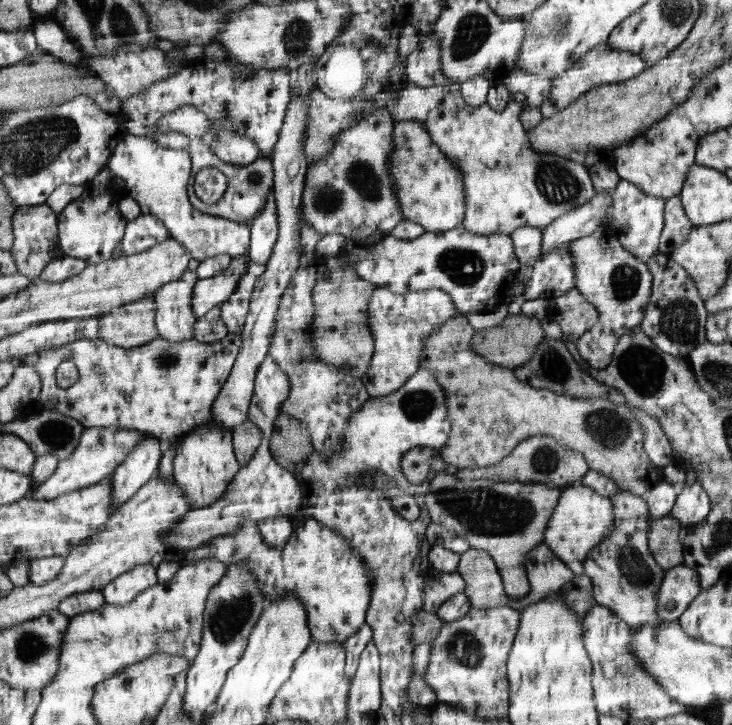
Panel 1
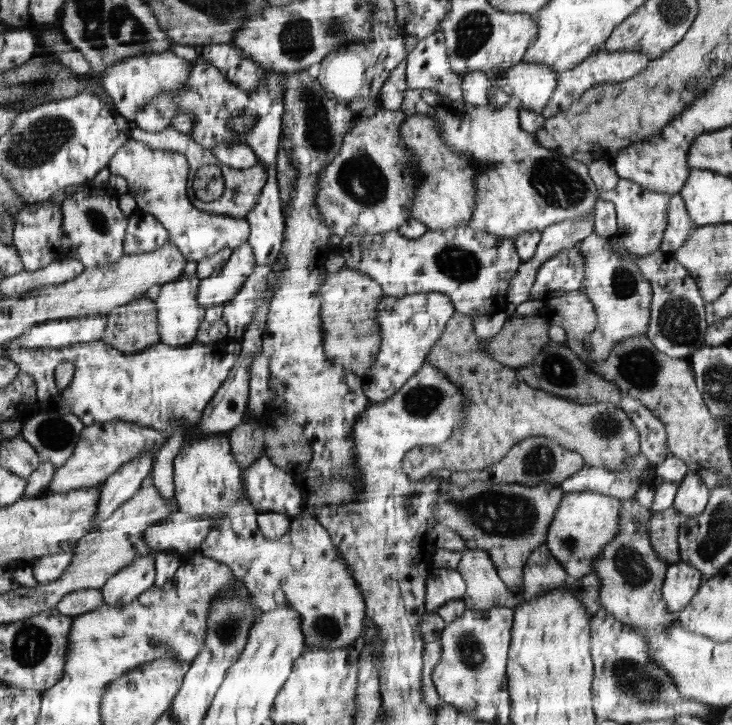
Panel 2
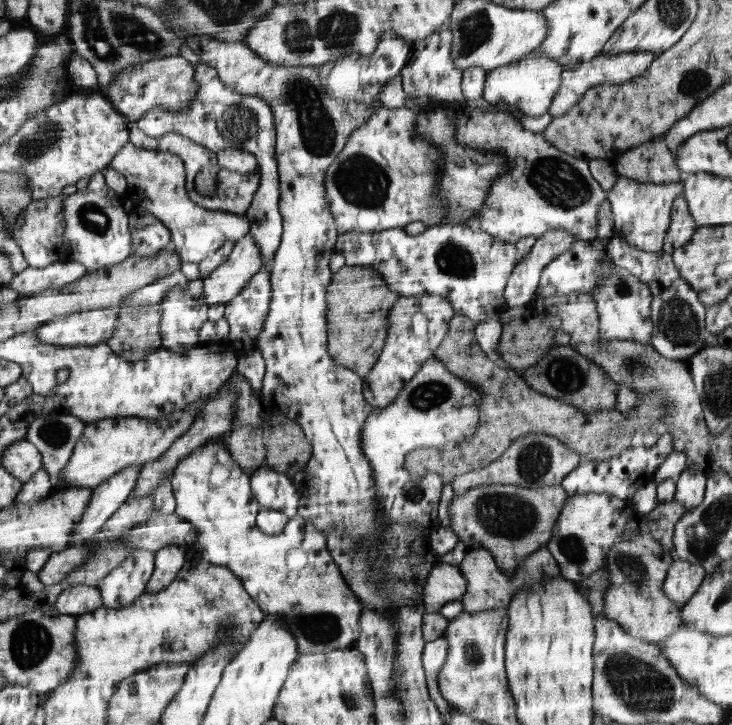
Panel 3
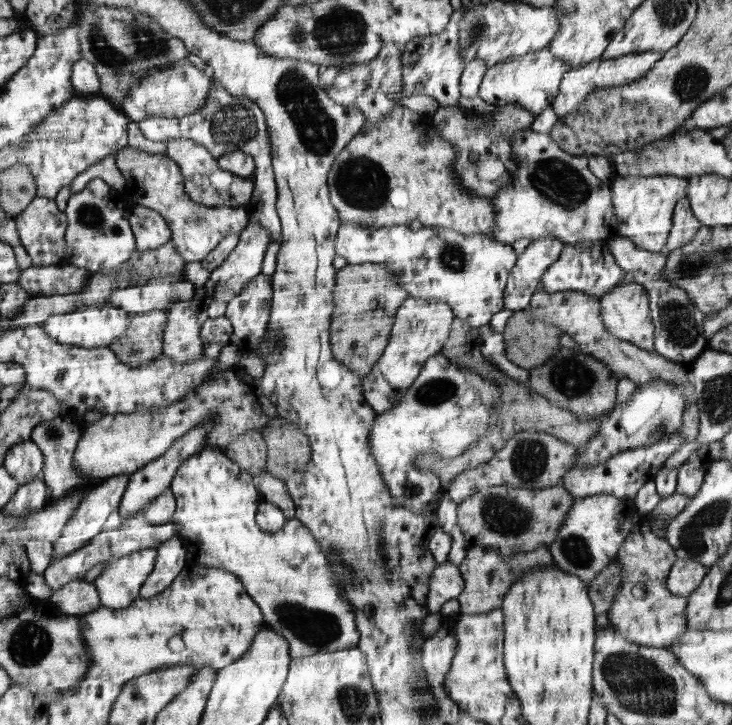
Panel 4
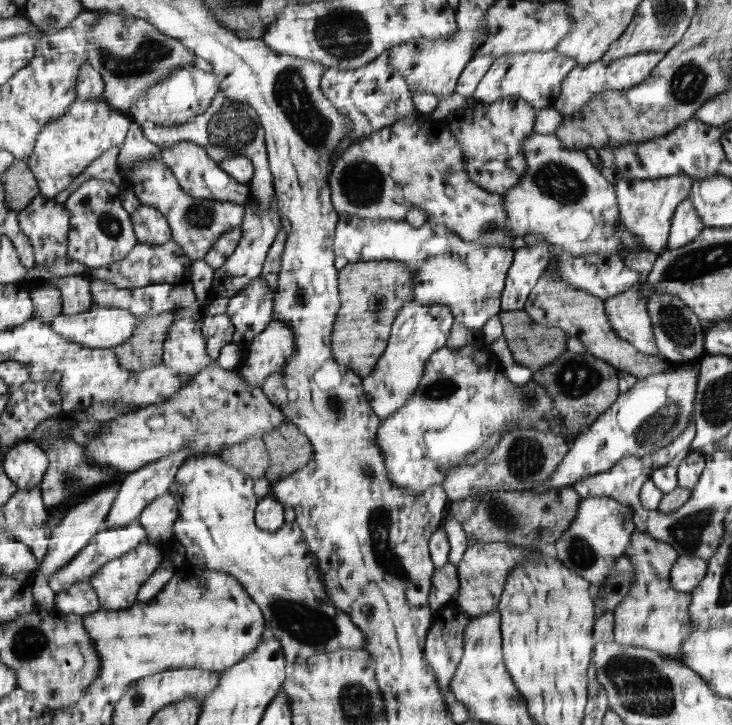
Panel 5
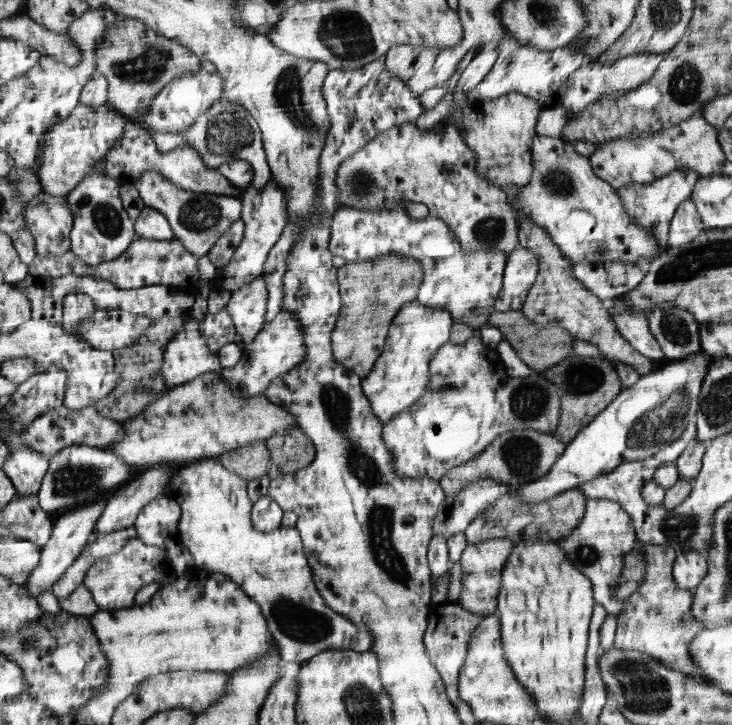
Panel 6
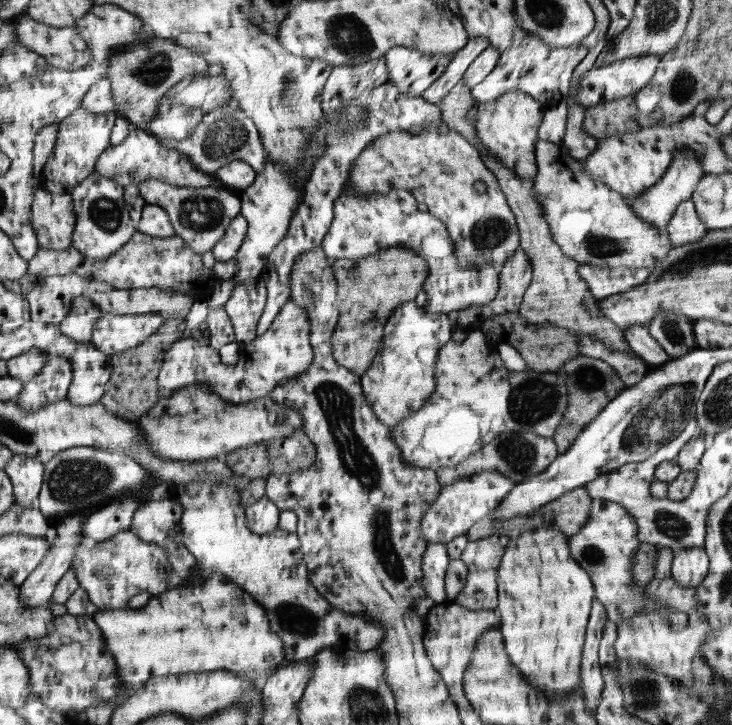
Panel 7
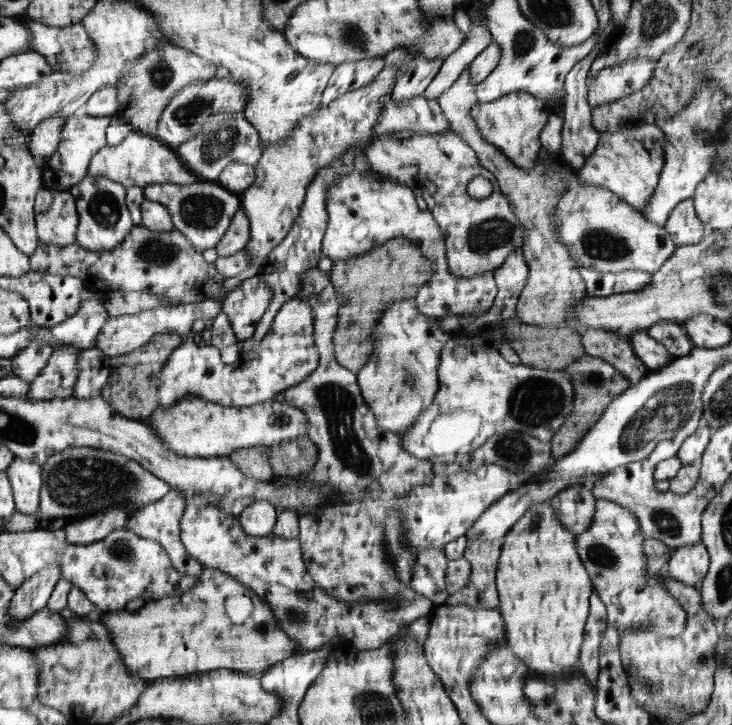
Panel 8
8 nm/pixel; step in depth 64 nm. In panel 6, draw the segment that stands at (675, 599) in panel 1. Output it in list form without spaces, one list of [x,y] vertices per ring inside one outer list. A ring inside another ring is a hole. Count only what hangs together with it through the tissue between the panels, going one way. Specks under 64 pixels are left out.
[[[697,552],[677,553],[672,578],[681,590],[694,590],[706,577],[708,567],[705,556],[697,554]]]

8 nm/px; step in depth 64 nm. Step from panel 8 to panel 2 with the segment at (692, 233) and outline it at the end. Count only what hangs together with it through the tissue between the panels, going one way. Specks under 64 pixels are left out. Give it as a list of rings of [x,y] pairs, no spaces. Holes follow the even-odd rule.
[[[675,194],[669,198],[667,220],[668,224],[659,250],[671,254],[685,244],[696,227],[686,210],[681,195]]]

